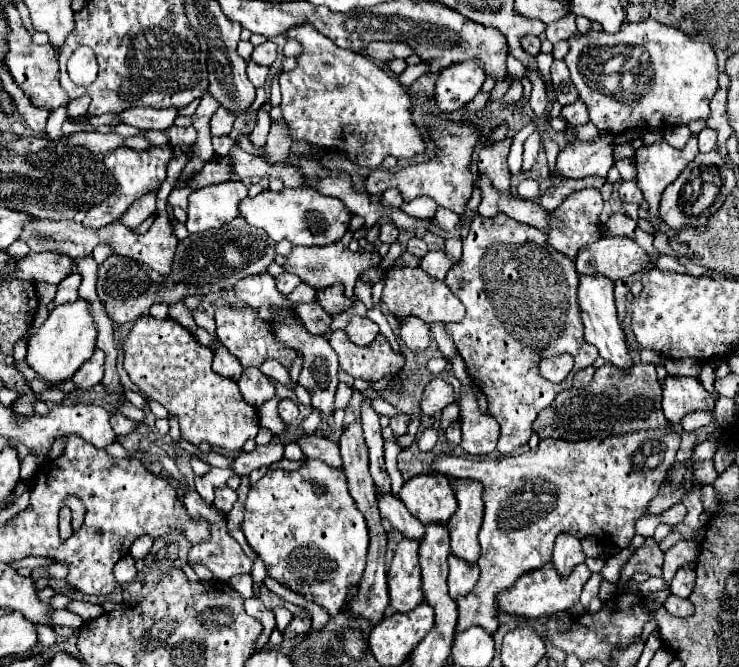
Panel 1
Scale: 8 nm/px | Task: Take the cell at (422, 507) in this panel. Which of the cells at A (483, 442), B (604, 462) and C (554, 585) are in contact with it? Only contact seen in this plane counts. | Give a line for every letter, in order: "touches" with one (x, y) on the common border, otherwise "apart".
A: apart
B: touches (441, 474)
C: apart

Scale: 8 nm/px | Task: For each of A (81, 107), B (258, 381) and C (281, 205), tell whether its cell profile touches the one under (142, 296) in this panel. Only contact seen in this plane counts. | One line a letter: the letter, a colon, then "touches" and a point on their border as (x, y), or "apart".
A: apart
B: apart
C: touches (257, 228)

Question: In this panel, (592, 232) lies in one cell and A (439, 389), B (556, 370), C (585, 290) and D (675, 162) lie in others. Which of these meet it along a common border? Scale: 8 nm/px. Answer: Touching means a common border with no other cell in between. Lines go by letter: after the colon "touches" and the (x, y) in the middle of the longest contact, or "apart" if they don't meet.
A: apart
B: apart
C: apart
D: apart

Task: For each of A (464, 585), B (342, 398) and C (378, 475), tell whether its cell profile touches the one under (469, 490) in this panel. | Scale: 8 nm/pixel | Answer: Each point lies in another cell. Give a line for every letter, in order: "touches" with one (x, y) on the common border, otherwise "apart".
A: touches (462, 559)
B: apart
C: apart

